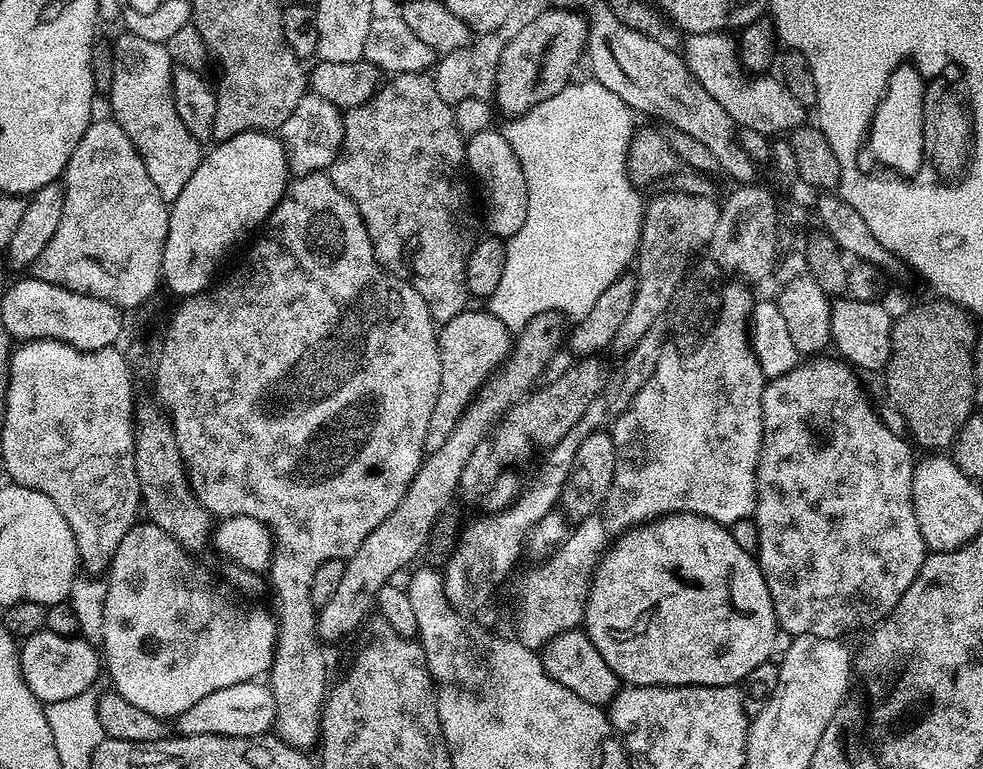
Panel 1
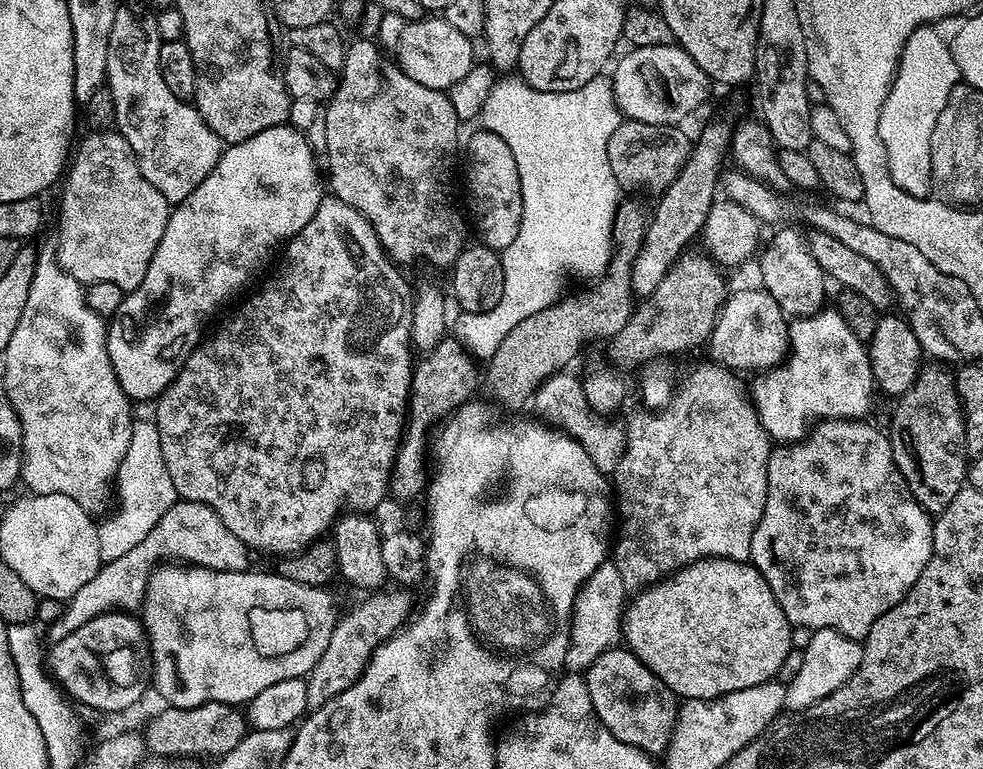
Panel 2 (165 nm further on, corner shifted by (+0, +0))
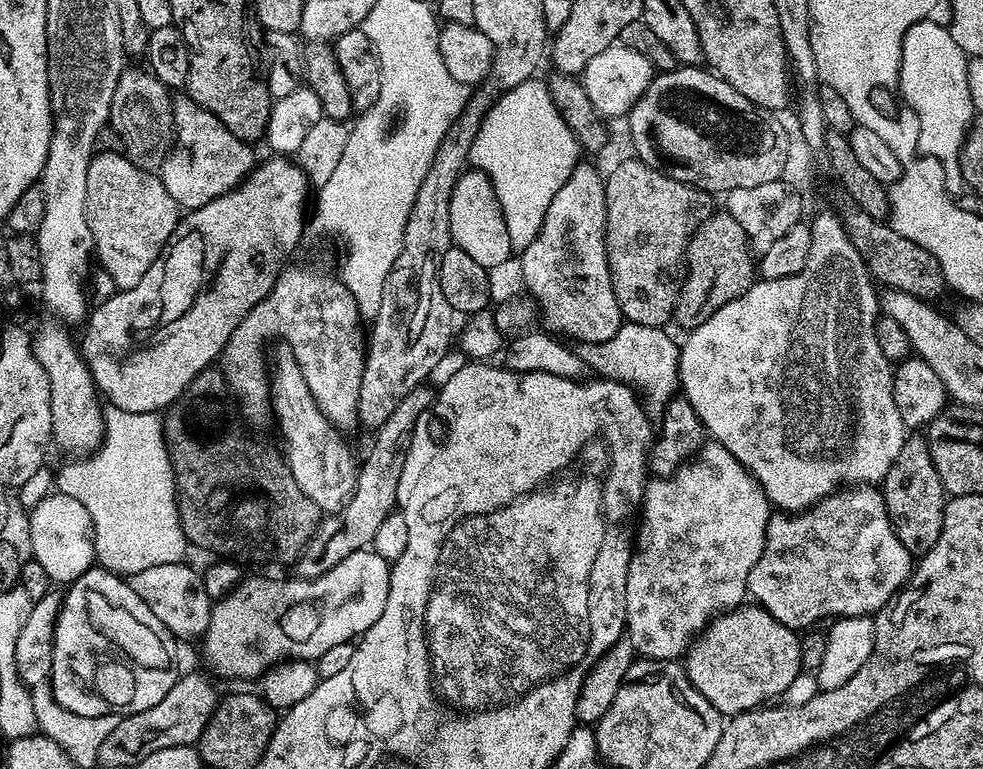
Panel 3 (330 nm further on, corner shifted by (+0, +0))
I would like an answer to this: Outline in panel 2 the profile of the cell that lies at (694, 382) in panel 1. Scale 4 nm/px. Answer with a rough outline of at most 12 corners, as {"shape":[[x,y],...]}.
{"shape":[[698,365],[626,420],[614,563],[643,590],[747,561],[770,438]]}

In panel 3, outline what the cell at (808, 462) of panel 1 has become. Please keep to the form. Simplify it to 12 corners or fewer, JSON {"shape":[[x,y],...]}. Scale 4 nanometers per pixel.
{"shape":[[884,493],[769,515],[748,596],[778,622],[872,616],[914,557]]}

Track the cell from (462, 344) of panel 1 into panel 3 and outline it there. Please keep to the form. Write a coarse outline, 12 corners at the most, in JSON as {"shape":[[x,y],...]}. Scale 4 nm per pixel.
{"shape":[[411,390],[375,429],[343,511],[294,561],[313,580],[365,551],[397,511],[412,431],[434,392]]}

